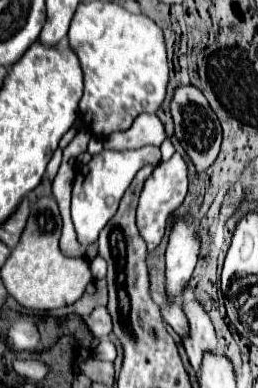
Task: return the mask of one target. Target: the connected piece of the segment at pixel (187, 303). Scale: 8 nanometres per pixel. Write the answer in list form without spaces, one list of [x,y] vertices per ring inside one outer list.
[[[195,298],[183,300],[183,312],[189,320],[189,336],[183,338],[183,346],[189,356],[191,366],[197,370],[197,366],[201,364],[201,354],[205,350],[217,348],[215,328],[213,328],[209,314],[205,312],[205,308],[199,300],[195,300]]]

